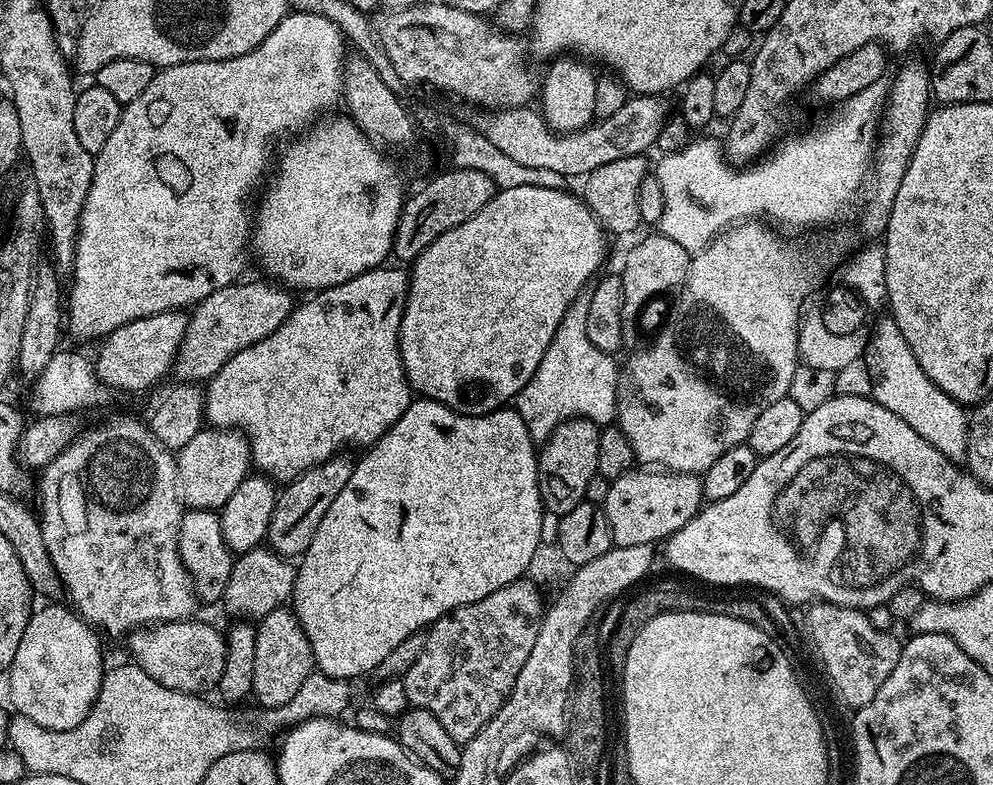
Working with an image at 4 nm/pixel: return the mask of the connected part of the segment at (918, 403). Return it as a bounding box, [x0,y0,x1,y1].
[862,318,968,462]

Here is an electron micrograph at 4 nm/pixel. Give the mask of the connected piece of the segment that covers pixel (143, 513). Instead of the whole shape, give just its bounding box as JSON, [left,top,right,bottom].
[38,416,198,636]

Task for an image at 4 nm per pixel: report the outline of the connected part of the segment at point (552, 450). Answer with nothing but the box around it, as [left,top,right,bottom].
[536,420,600,516]

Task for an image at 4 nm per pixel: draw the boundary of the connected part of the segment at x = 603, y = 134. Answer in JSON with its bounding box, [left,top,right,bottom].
[478,94,668,178]

